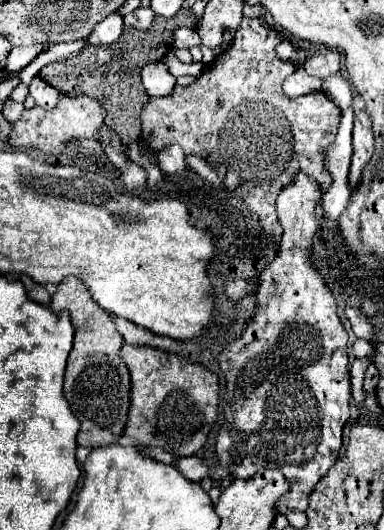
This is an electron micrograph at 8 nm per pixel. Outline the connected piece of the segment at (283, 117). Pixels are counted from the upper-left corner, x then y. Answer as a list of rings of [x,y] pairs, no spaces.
[[[242,18],[242,24],[240,24],[240,28],[236,30],[236,36],[234,36],[234,42],[230,44],[230,48],[224,50],[224,52],[220,52],[220,54],[214,58],[214,62],[210,62],[210,64],[204,68],[204,72],[196,78],[196,82],[192,82],[190,86],[176,86],[174,92],[172,92],[170,96],[166,96],[166,98],[151,98],[144,106],[144,112],[142,112],[142,140],[144,140],[154,152],[158,152],[160,148],[164,148],[164,146],[176,142],[176,144],[180,144],[180,148],[184,148],[184,154],[198,154],[198,156],[202,156],[202,158],[218,172],[220,182],[226,186],[226,190],[230,192],[230,198],[232,198],[232,200],[226,200],[226,202],[228,202],[228,206],[226,206],[226,218],[242,220],[242,226],[228,226],[228,230],[230,230],[230,234],[234,236],[234,240],[236,240],[238,234],[246,234],[246,226],[256,226],[256,224],[262,224],[262,230],[266,230],[266,234],[272,234],[274,238],[280,238],[280,236],[282,236],[282,226],[280,226],[280,222],[276,220],[276,218],[278,218],[278,216],[276,216],[276,198],[278,198],[280,190],[294,178],[294,174],[296,174],[298,170],[302,170],[302,172],[310,174],[314,180],[318,180],[320,186],[322,186],[322,192],[326,192],[328,186],[330,186],[330,174],[328,174],[326,168],[324,168],[324,154],[322,150],[324,150],[324,148],[334,140],[334,136],[336,136],[336,130],[338,130],[338,124],[340,124],[340,108],[338,108],[334,102],[330,102],[322,92],[312,92],[312,94],[302,96],[302,98],[288,98],[288,96],[282,92],[282,82],[284,82],[284,78],[290,74],[290,66],[294,66],[294,64],[292,64],[292,62],[284,62],[284,60],[280,60],[280,58],[276,56],[276,46],[278,46],[278,44],[280,44],[280,36],[278,36],[278,32],[276,32],[272,26],[268,26],[266,22],[262,22],[262,20],[258,20],[258,18]]]

